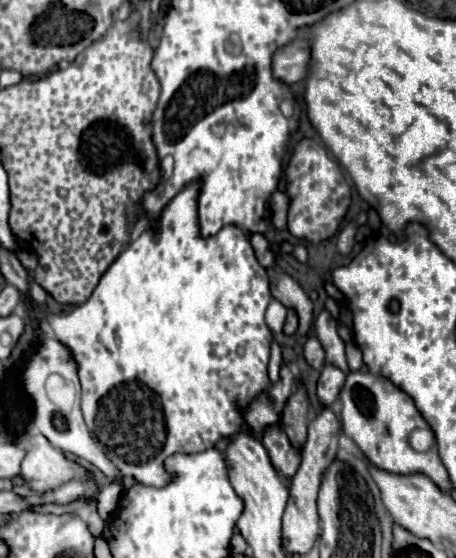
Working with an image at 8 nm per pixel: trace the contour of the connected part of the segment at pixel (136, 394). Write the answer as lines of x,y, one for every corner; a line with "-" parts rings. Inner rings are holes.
194,182
194,184
188,184
180,194
176,194
176,196
168,202
168,206
164,208
164,212
160,214
158,222
152,224
152,228
148,228
146,232
142,232
142,234
128,246
128,250
124,250
124,252
116,258
116,262
104,272
104,276
100,278
100,284
94,288
92,296
90,296
84,304
78,304
70,314
62,314
62,316
60,316
60,314
48,314
48,316
46,316
46,322
48,322
50,328
48,335
51,334
52,338
58,338
58,340
62,340
68,348
72,348
72,354
74,354
74,358
76,358
76,362
78,362
78,376
80,376
80,382
82,382
82,414
84,414
86,426
88,426
88,430
90,430
94,442
96,442
98,448
104,452
104,456
118,468
120,474
130,476
130,478
134,478
134,480
138,480
138,482
142,482
142,484
146,484
146,486
164,486
164,484
170,482
170,474
164,470
164,458
168,458
170,454
176,454
176,452
184,452
184,454
202,452
202,450
214,448
214,444
216,444
218,440
228,438
230,434
238,432
238,430
240,430
240,424
242,424
242,414
240,414
240,410
246,408
248,402
250,402
256,394
260,394
262,390
266,390
266,388
270,386
270,380
268,380
268,360
270,360
270,342
272,342
272,334
270,334
270,328
268,328
266,322
264,322
264,312
266,312
266,308
268,308
268,302
272,300
272,296
270,296
270,284
268,284
268,274
266,274
266,270
258,264
258,260
256,260
256,256
254,256
254,250
252,250
252,246
250,246
250,240
248,240
248,232
238,230
236,226
224,226
218,234
214,234
214,236
210,236
210,238
202,238
202,236
200,236
198,212
196,212
198,190
200,190
200,184

